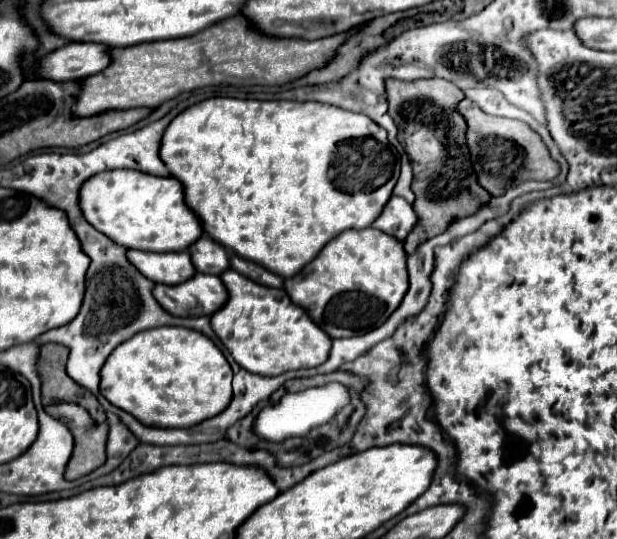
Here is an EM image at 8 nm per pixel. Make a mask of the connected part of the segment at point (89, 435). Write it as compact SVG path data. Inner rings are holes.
M51 404L45 408L45 412L63 422L75 438L75 450L65 472L67 480L87 476L89 472L105 464L105 442L109 432L107 424L95 424L89 412L77 404Z

